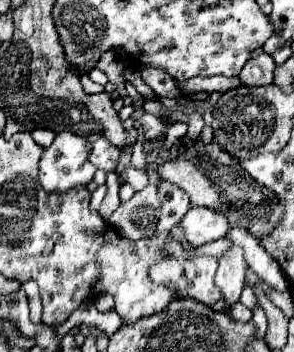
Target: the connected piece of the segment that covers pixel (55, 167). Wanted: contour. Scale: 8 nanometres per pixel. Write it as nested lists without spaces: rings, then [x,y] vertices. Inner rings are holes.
[[[72,132],[56,134],[52,146],[44,150],[40,160],[40,182],[44,190],[70,190],[72,186],[88,184],[94,178],[96,166],[90,162],[84,170],[78,172],[78,158],[84,150],[92,150],[92,144],[86,138],[80,138]]]

